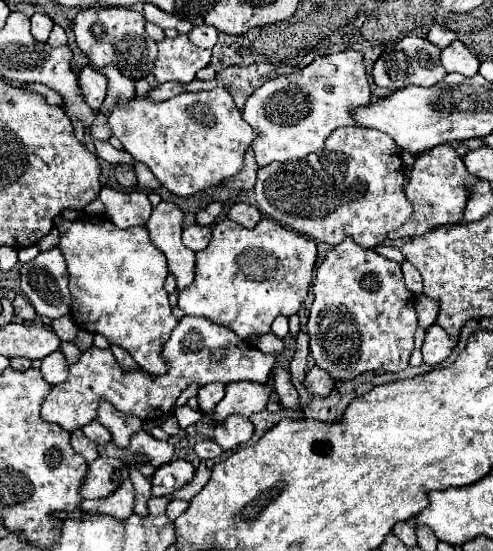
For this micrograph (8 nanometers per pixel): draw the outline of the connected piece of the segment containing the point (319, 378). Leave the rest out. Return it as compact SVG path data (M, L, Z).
M313 366L305 376L305 388L311 390L315 396L325 398L333 390L333 378L329 376L327 370L323 370L319 366Z

